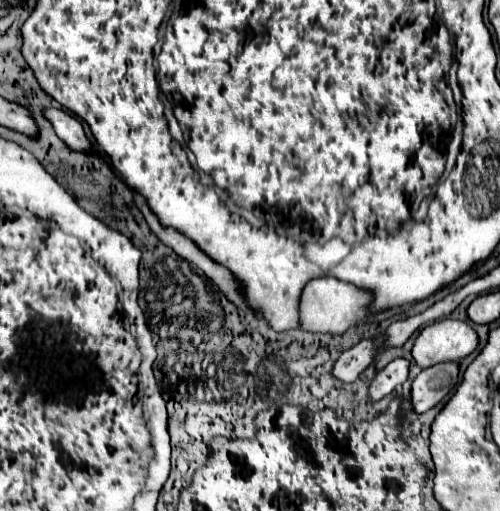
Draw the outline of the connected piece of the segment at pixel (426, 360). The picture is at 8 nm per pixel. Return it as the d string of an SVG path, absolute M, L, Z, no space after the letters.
M438 320L420 330L412 346L412 360L420 368L460 360L478 346L476 332L460 320Z

